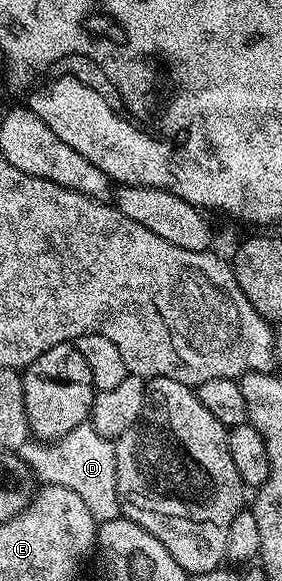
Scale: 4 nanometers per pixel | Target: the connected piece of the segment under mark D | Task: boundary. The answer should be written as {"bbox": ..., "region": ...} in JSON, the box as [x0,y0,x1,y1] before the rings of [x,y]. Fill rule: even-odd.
{"bbox":[16,421,121,524],"region":[[[86,421],[71,433],[52,441],[30,441],[17,448],[16,455],[33,470],[34,476],[45,485],[63,485],[85,502],[98,524],[121,515],[117,492],[117,448],[108,439],[95,433],[92,422]]]}

